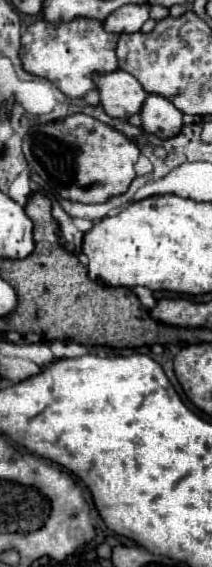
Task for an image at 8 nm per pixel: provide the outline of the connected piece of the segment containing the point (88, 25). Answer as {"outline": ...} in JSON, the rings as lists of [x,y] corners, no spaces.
{"outline":[[[74,18],[70,22],[36,20],[22,36],[20,60],[26,72],[54,82],[54,86],[68,98],[84,98],[96,90],[94,74],[108,74],[118,70],[116,58],[118,36],[106,32],[102,22],[92,18]]]}

